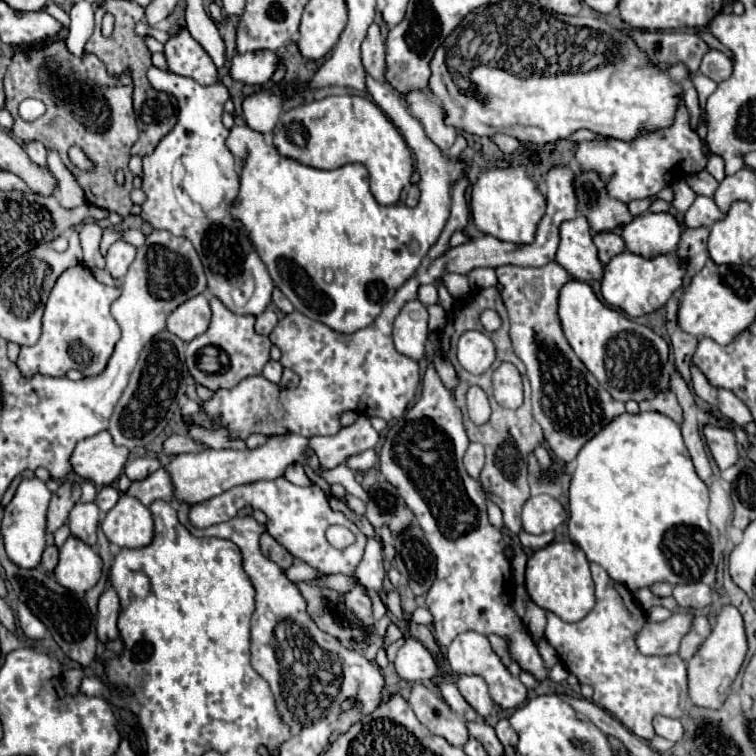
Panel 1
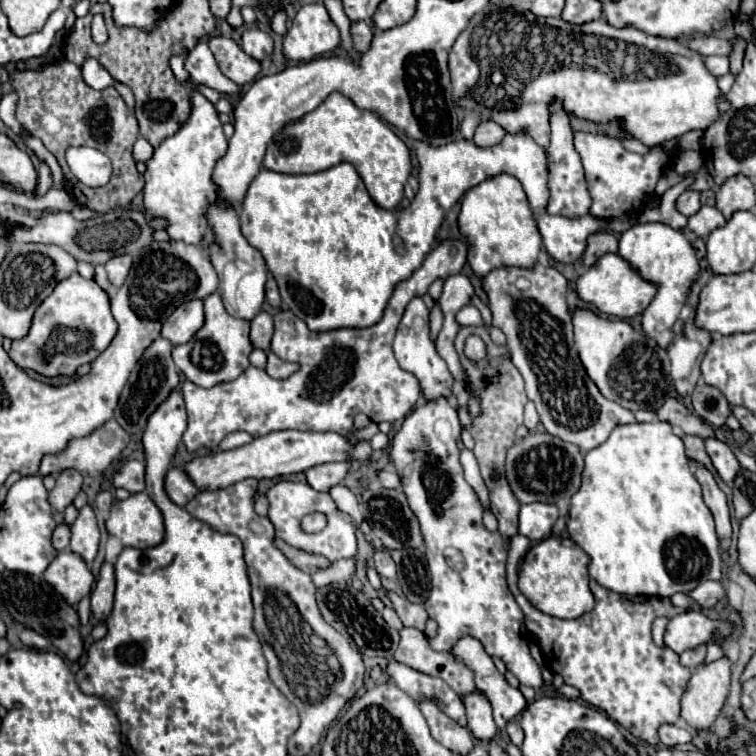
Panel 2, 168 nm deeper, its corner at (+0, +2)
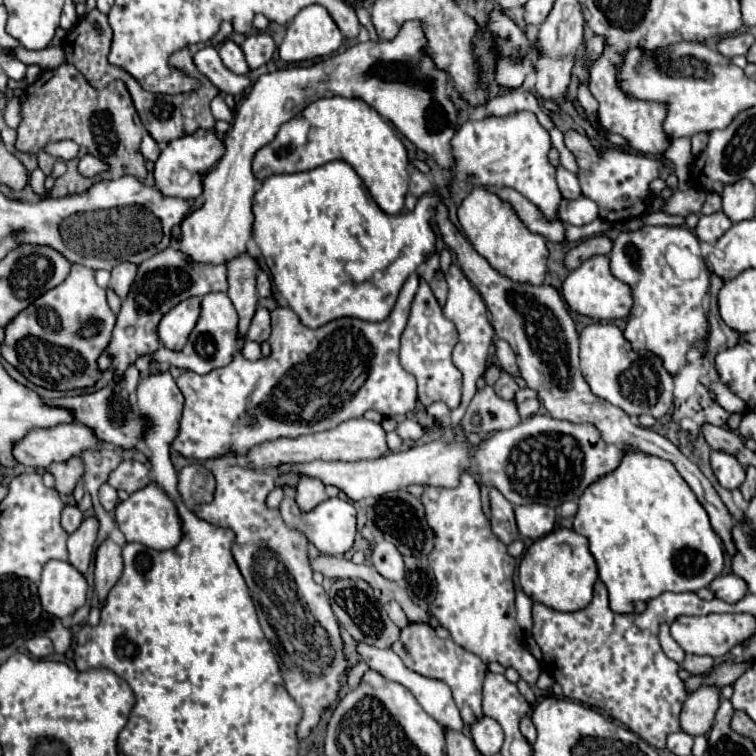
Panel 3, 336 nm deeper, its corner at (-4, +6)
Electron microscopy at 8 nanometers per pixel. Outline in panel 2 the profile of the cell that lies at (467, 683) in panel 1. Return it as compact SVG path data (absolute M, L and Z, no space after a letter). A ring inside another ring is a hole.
M473 691L463 697L463 703L467 709L467 721L469 721L467 727L473 733L473 737L487 743L493 741L497 735L497 727L495 727L491 705L487 703L487 699L479 691Z

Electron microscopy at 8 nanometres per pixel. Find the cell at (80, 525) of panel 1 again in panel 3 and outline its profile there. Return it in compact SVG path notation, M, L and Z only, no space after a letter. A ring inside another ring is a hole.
M91 515L91 517L85 517L81 527L69 535L69 541L67 541L69 563L75 565L81 573L85 573L91 563L97 533L99 533L99 519L95 515Z

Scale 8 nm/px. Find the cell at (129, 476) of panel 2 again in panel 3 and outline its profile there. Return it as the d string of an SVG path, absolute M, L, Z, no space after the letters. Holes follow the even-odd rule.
M123 461L107 481L115 489L125 489L127 493L139 491L151 483L149 469L141 461Z

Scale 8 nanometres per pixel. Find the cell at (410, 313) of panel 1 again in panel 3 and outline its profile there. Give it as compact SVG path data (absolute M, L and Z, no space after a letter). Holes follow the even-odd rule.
M421 279L419 291L417 291L413 305L411 305L409 323L407 323L403 337L401 337L401 365L405 371L415 375L417 387L419 387L417 397L425 407L429 407L435 401L441 401L449 409L455 409L459 405L459 399L461 399L461 373L451 363L453 343L433 343L429 339L429 325L433 325L433 321L447 321L447 319L443 317L441 307L435 301L429 285Z

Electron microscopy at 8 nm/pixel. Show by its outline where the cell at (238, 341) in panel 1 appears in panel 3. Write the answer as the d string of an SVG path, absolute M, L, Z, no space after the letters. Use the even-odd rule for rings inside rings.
M209 293L201 301L201 317L199 317L195 329L191 331L187 345L181 351L171 351L167 347L159 347L155 353L139 357L135 367L141 373L145 373L147 363L151 359L155 359L159 363L169 363L169 365L175 365L175 367L181 367L187 371L195 371L199 375L207 375L215 369L229 365L233 361L233 357L243 349L243 345L245 345L245 337L239 335L239 315L237 315L231 299L227 297L227 293Z

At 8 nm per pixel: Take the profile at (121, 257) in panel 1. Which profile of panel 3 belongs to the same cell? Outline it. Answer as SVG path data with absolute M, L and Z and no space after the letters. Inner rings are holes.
M129 261L119 263L119 265L115 265L115 269L111 269L111 283L109 285L121 299L127 295L127 289L131 287L131 281L135 279L135 271L137 271L137 267Z

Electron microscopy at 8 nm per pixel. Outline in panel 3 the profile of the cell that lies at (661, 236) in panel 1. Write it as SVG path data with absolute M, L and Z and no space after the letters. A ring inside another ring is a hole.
M641 227L637 231L627 231L621 233L613 241L611 249L611 273L631 285L633 289L633 307L629 313L629 321L625 327L625 337L631 341L633 349L649 349L655 355L663 357L665 369L675 375L683 365L685 365L685 353L691 343L701 339L707 331L707 319L705 319L705 309L703 309L703 295L709 289L709 269L705 267L705 261L699 251L699 241L697 237L685 229L685 227Z

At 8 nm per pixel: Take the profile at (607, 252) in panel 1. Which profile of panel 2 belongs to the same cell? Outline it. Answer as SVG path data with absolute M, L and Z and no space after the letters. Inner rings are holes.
M607 231L593 233L587 239L587 249L581 255L581 263L585 267L591 267L605 253L617 253L617 239Z

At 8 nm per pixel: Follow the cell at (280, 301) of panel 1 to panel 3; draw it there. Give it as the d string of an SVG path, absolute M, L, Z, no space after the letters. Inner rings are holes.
M261 271L257 277L257 293L259 297L271 297L273 295L273 285L271 285L271 277L269 273Z

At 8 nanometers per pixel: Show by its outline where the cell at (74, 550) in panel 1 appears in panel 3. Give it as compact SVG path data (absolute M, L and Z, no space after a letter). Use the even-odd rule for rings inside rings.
M53 559L45 565L39 581L41 605L47 613L65 619L87 599L87 579L69 561Z

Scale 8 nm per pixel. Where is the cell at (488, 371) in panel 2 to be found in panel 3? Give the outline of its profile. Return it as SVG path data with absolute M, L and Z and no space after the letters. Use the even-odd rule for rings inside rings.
M495 487L489 489L489 497L491 497L491 529L505 545L509 545L519 537L513 505Z

